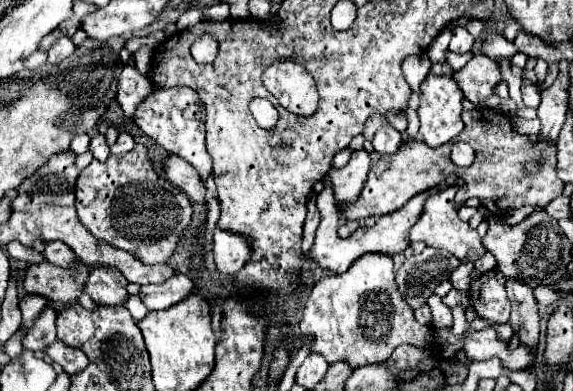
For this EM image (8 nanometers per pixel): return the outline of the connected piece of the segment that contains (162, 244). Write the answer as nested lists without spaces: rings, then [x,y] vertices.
[[[140,143],[122,157],[110,155],[106,161],[94,159],[80,173],[78,183],[76,183],[76,211],[78,211],[82,225],[88,231],[92,231],[94,237],[114,245],[116,249],[132,253],[136,259],[140,259],[146,265],[166,263],[170,259],[170,255],[174,253],[176,243],[182,237],[182,231],[188,227],[188,223],[192,219],[192,205],[186,199],[186,195],[154,171],[152,159],[150,159],[146,147]]]

